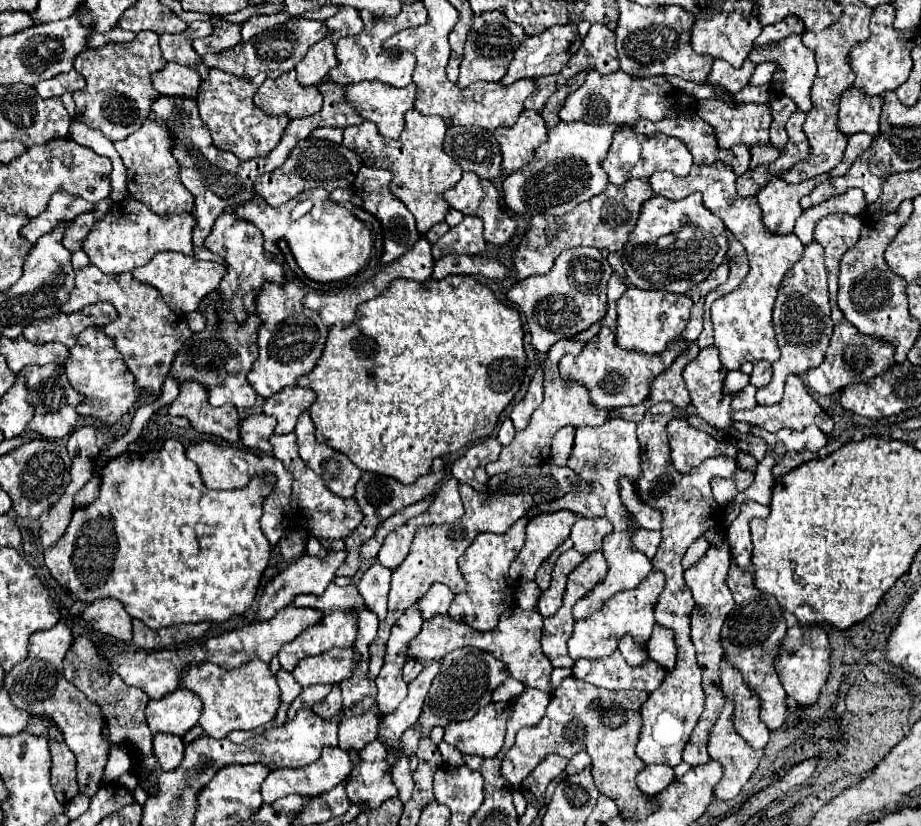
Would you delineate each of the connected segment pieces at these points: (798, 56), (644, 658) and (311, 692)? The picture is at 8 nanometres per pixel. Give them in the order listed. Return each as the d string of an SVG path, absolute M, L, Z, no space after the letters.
M792 34L792 36L784 38L782 42L774 42L774 44L768 44L768 46L752 48L752 52L748 54L748 60L750 60L752 64L762 64L762 62L772 62L772 64L776 64L776 70L774 70L772 82L770 82L772 92L774 92L776 96L788 96L790 100L796 102L798 110L810 112L810 108L812 108L810 88L812 88L812 82L814 82L814 78L816 78L816 60L814 60L812 50L808 50L806 46L802 46L800 36Z
M626 634L626 636L618 642L618 650L620 650L620 654L624 656L624 660L626 660L630 666L634 666L634 668L644 666L644 664L650 660L650 656L646 654L646 646L634 642L634 640L630 638L630 634Z
M308 686L300 692L300 696L294 700L294 704L290 704L290 710L288 710L288 720L294 718L294 714L300 710L300 708L312 708L316 702L320 702L334 686Z

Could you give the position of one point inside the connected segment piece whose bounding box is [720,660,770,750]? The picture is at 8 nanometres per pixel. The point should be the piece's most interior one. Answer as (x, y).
(745, 720)

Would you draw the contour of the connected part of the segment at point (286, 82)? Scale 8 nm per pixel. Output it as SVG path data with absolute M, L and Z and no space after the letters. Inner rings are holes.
M292 70L276 80L266 78L266 82L254 94L254 104L268 116L284 114L294 120L316 114L322 108L322 94L316 86L300 86L296 72Z

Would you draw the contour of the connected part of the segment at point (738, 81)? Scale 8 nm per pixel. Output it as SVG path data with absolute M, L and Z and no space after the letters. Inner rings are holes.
M716 60L708 76L708 84L720 84L732 94L736 94L748 84L750 76L752 76L752 64L748 60L742 64L742 68L732 68L724 60Z

